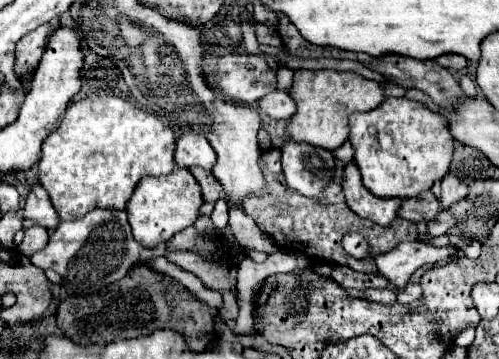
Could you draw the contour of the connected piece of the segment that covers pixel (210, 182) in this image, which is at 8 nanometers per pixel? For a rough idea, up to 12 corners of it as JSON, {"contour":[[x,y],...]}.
{"contour":[[191,170],[203,200],[227,199],[225,188],[207,170]]}

